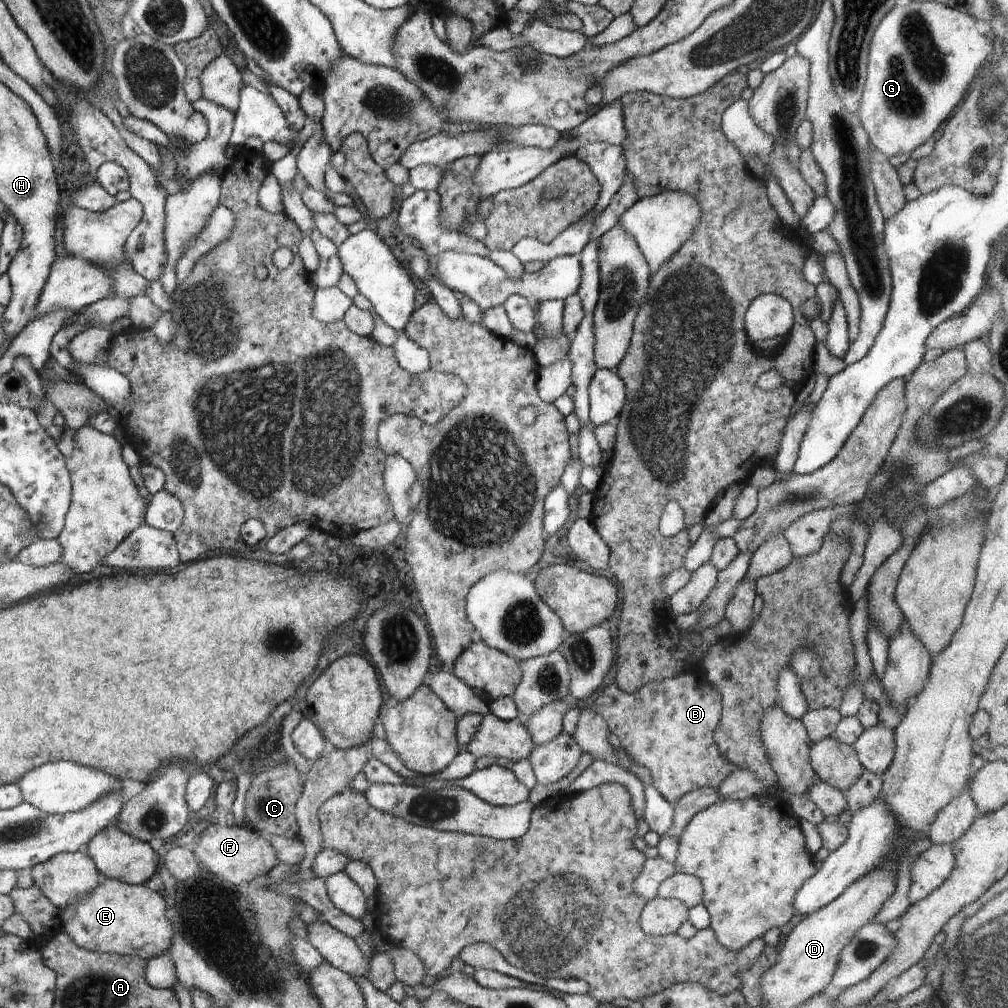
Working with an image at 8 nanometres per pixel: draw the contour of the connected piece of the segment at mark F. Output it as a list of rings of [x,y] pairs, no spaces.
[[[212,824],[204,828],[202,836],[191,848],[207,874],[210,876],[216,874],[218,878],[237,887],[243,887],[254,879],[268,876],[268,872],[280,863],[274,847],[263,834],[236,824],[232,826]]]

